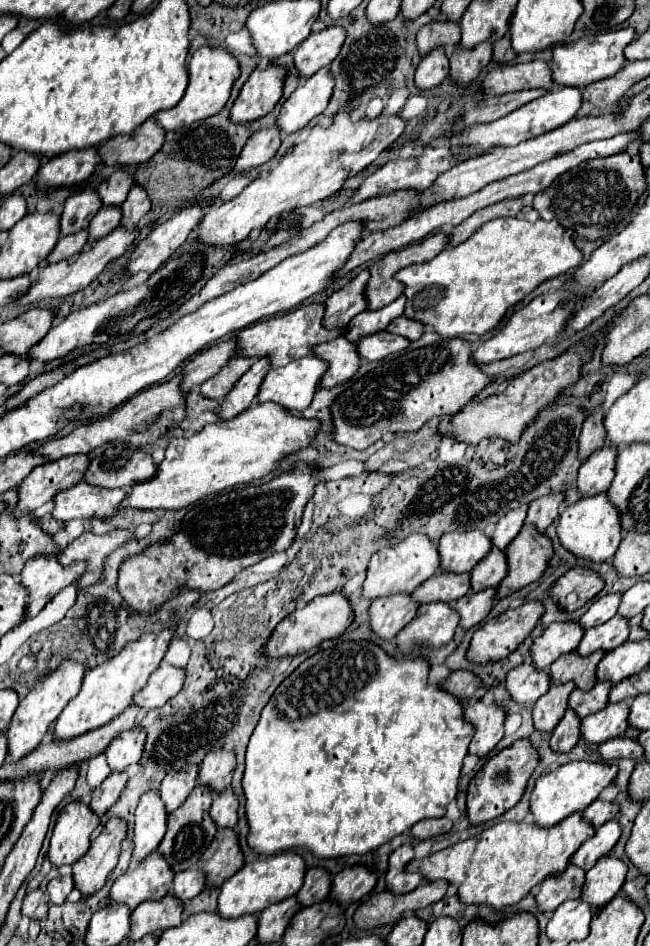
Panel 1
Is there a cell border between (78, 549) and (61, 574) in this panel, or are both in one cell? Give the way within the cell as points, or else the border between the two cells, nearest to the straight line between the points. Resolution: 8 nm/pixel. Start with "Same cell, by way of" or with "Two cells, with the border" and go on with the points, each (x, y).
Two cells, with the border (61, 552), (60, 563), (70, 564), (77, 560), (86, 563), (85, 573), (81, 576), (78, 584)

